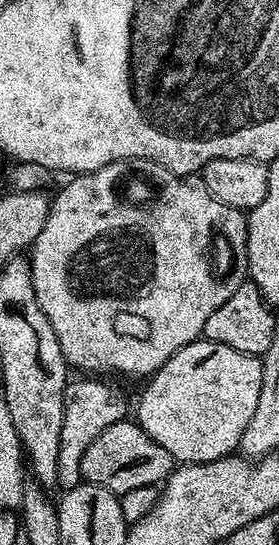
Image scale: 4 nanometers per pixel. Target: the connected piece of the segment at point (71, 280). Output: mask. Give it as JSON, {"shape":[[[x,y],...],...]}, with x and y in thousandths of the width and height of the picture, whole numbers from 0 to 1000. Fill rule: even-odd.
{"shape":[[[423,292],[366,303],[366,310],[247,328],[258,330],[201,360],[183,360],[165,413],[108,455],[136,560],[151,560],[151,574],[194,596],[247,675],[276,673],[287,684],[434,681],[444,688],[541,692],[627,644],[720,620],[738,582],[882,517],[889,406],[878,389],[781,369],[731,345],[728,334],[627,321],[545,292]],[[473,336],[509,336],[523,358],[473,361]],[[781,442],[803,442],[824,461],[810,508],[796,508],[806,499],[760,475]]]}

